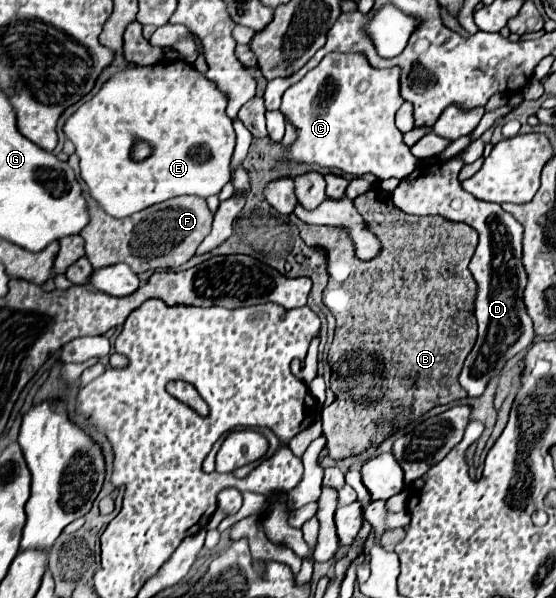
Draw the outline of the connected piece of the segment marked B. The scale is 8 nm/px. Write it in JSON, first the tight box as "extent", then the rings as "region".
{"extent":[290,188,478,460],"region":[[[372,188],[368,194],[362,194],[354,200],[356,210],[370,222],[370,230],[376,234],[376,238],[382,244],[382,252],[378,258],[370,260],[370,262],[362,262],[354,256],[354,246],[350,246],[350,238],[346,238],[346,234],[342,234],[342,230],[330,230],[328,226],[310,226],[310,224],[302,224],[294,214],[290,216],[290,220],[298,226],[300,230],[300,238],[306,242],[306,246],[310,248],[318,248],[326,254],[326,268],[328,268],[328,286],[324,290],[324,304],[328,306],[328,310],[334,314],[336,318],[336,336],[328,354],[328,362],[332,368],[332,378],[330,378],[330,388],[336,394],[334,404],[326,406],[322,410],[322,426],[324,426],[324,436],[328,438],[326,448],[328,454],[334,460],[352,456],[352,454],[360,454],[364,452],[368,446],[378,446],[384,438],[388,438],[392,432],[396,432],[398,428],[404,428],[408,422],[412,422],[414,418],[422,416],[424,412],[428,412],[430,408],[438,406],[438,404],[450,404],[456,400],[464,400],[468,394],[466,390],[460,386],[458,382],[458,374],[462,370],[462,364],[466,360],[466,356],[470,354],[474,342],[476,342],[476,326],[474,326],[474,294],[476,294],[476,286],[474,286],[474,278],[468,270],[470,258],[476,250],[478,244],[478,234],[474,228],[466,226],[464,222],[446,222],[444,218],[438,216],[410,216],[410,214],[402,214],[392,202],[390,202],[390,194],[386,194],[380,188]]]}

